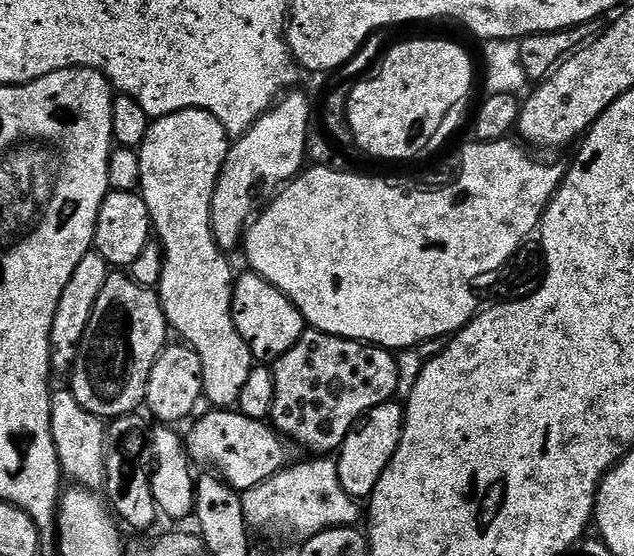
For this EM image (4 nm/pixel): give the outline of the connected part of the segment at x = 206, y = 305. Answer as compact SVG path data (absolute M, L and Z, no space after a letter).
M184 110L183 112L175 112L174 114L168 114L162 118L150 121L147 136L139 147L139 168L141 169L139 193L142 200L147 204L152 233L155 235L156 241L165 255L163 260L163 276L161 277L161 285L159 287L161 307L165 313L165 320L170 331L174 335L178 334L181 337L178 339L184 345L194 350L199 356L201 363L203 363L203 398L206 403L210 402L208 405L213 408L233 408L237 406L239 396L243 396L243 384L247 384L247 380L250 378L255 365L251 348L247 348L247 340L243 340L243 336L239 336L239 328L235 328L233 323L233 283L235 281L235 273L233 274L233 266L229 263L230 255L217 245L213 229L211 228L211 204L215 196L215 184L219 180L219 172L227 160L227 152L230 145L231 135L223 128L223 124L219 124L219 120L215 120L215 116L211 116L205 110Z

